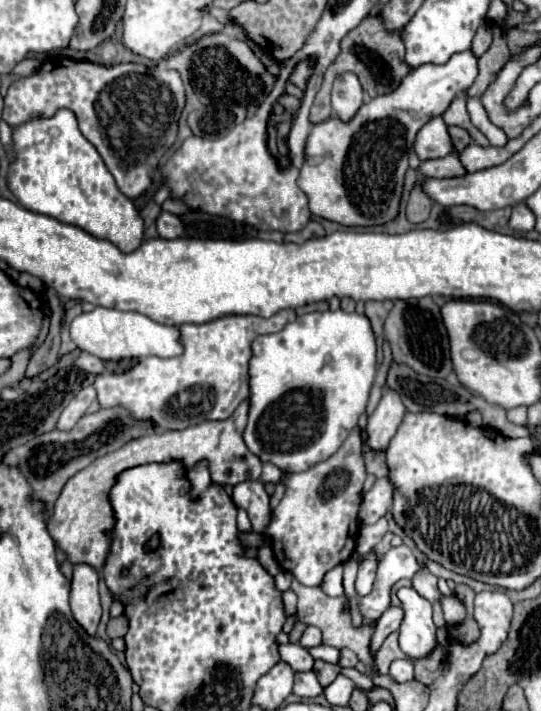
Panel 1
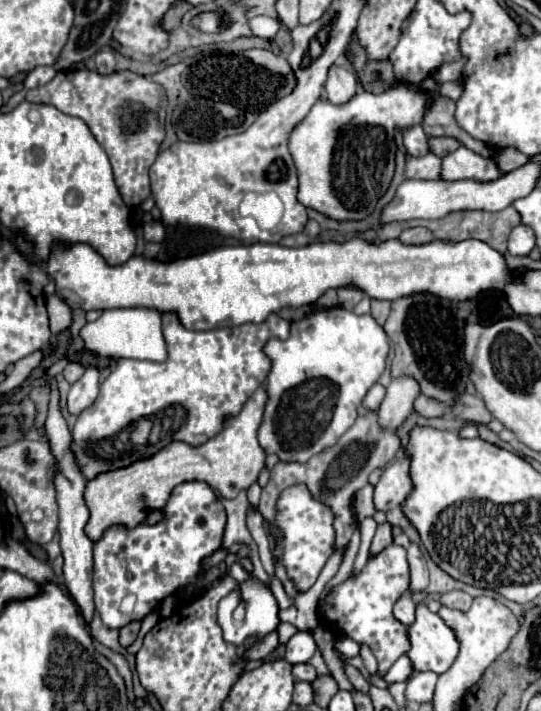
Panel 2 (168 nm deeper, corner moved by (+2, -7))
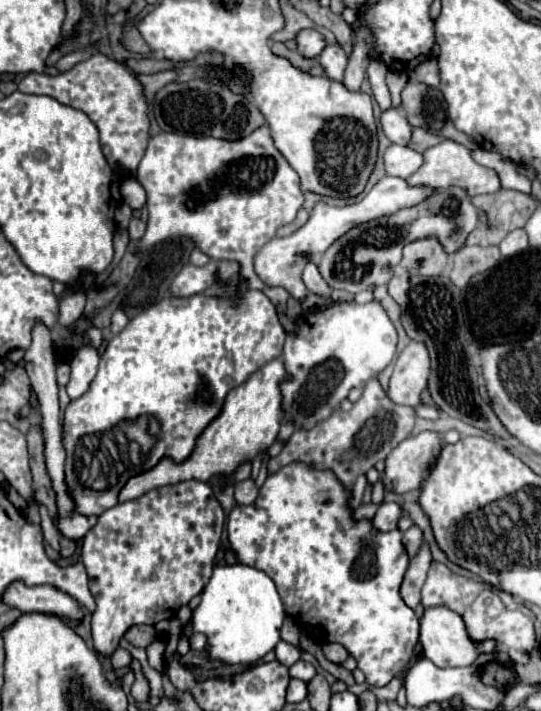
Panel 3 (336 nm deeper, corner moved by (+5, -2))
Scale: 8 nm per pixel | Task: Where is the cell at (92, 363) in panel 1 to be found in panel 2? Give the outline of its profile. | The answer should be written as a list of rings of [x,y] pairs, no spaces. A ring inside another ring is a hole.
[[[69,363],[69,365],[63,369],[63,375],[65,375],[65,379],[67,379],[69,383],[79,381],[79,379],[83,377],[83,373],[85,373],[85,367],[83,367],[81,363]]]

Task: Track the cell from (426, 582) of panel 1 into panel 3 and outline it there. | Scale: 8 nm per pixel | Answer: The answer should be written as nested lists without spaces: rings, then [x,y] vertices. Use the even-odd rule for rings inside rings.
[[[412,526],[404,532],[404,538],[402,538],[404,546],[406,546],[406,552],[412,556],[416,554],[416,550],[420,548],[420,542],[422,542],[422,530],[418,526]]]

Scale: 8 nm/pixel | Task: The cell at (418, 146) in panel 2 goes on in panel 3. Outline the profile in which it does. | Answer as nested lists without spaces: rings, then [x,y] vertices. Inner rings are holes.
[[[398,108],[384,110],[382,116],[380,116],[380,126],[382,126],[382,130],[384,130],[384,134],[388,136],[390,142],[402,144],[402,146],[406,146],[410,142],[412,126],[404,118],[402,110],[398,110]]]

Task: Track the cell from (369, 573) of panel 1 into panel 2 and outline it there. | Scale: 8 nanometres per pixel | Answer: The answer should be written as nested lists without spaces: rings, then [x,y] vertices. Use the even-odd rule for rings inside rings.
[[[383,523],[377,527],[377,533],[373,537],[373,543],[371,543],[371,551],[369,551],[369,557],[375,557],[379,555],[385,547],[389,547],[393,543],[393,537],[391,537],[391,525],[389,523]]]

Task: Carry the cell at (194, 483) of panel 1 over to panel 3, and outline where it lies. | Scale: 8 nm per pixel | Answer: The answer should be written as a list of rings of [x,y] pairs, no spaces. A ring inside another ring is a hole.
[[[188,480],[180,484],[160,486],[136,500],[120,502],[98,516],[98,524],[82,540],[82,564],[90,578],[90,592],[96,600],[92,614],[94,648],[102,656],[112,656],[120,646],[120,638],[134,624],[158,624],[188,604],[212,576],[214,556],[220,546],[224,528],[224,512],[208,482]]]

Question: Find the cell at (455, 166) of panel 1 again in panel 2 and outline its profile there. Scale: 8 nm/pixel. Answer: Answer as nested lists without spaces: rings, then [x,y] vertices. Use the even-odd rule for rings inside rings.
[[[433,153],[423,157],[409,157],[405,175],[407,179],[441,179],[441,157]]]

